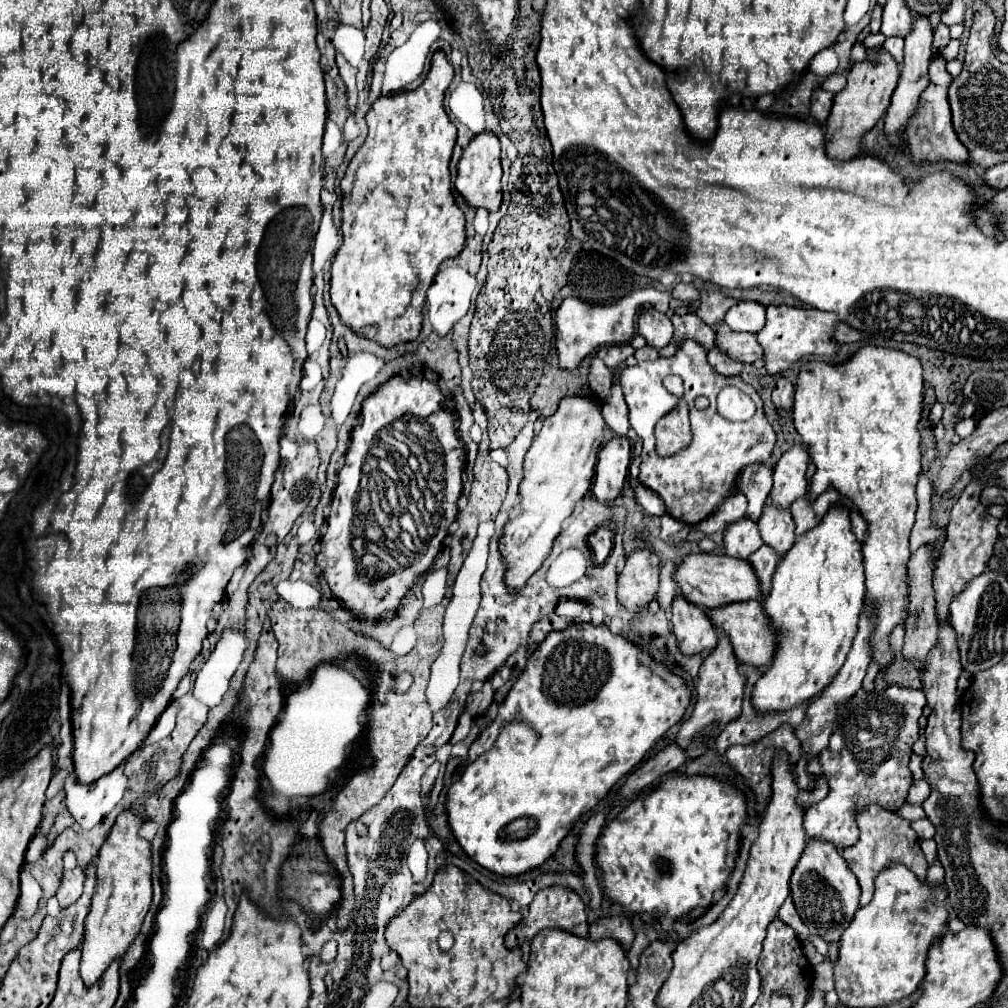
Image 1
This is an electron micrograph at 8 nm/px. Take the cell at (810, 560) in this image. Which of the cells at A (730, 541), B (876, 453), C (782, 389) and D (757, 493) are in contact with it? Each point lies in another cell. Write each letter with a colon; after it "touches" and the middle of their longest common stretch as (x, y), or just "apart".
A: apart
B: touches (864, 571)
C: apart
D: apart

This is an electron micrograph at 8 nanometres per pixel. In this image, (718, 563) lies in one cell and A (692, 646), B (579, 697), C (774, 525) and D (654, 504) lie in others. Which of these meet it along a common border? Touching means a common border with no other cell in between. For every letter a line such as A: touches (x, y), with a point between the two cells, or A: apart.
A: touches (693, 602)
B: apart
C: apart
D: apart

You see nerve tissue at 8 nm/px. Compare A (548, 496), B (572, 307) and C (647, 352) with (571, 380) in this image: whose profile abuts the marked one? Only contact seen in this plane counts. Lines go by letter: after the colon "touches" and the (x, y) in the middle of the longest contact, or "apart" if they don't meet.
A: touches (566, 396)
B: touches (559, 363)
C: apart

